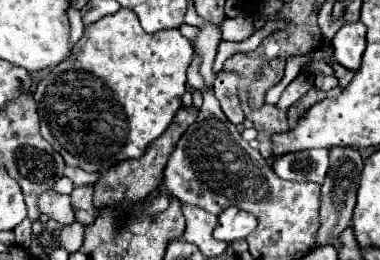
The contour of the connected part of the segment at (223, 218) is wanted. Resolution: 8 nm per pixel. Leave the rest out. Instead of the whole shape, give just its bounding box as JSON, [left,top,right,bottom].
[213,207,257,243]

